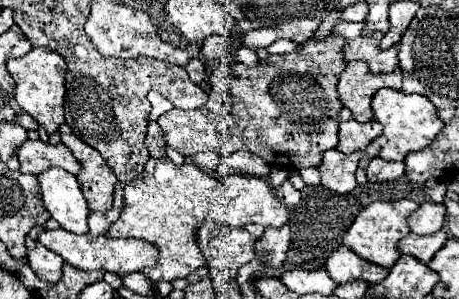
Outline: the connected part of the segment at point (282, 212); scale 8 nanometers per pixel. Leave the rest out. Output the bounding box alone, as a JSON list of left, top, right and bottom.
[107,157,291,281]

